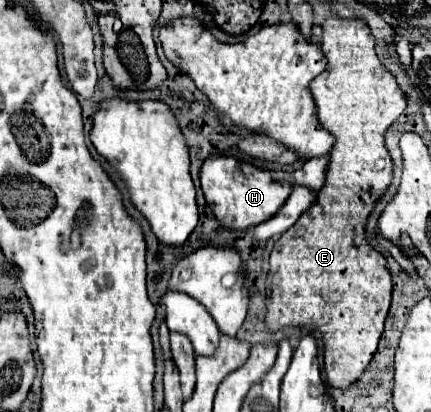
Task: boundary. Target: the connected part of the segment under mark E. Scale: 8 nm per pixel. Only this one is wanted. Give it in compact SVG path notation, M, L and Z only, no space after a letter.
M330 17L326 19L322 31L322 49L328 59L328 67L310 83L310 89L316 101L318 119L324 129L336 135L336 143L330 151L326 185L318 193L318 203L274 243L270 255L270 273L266 279L266 287L272 287L266 301L266 325L272 331L282 329L284 325L308 325L312 329L318 329L324 339L328 385L346 389L364 373L372 361L390 307L390 271L386 267L384 255L376 251L366 239L366 221L378 199L388 191L392 183L394 165L384 145L384 133L406 109L406 95L390 71L376 57L376 41L362 19L348 21Z

